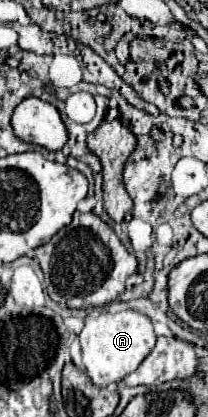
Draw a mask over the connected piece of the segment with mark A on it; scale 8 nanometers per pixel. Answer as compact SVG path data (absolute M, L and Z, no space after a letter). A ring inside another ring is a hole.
M100 309L96 313L90 313L84 319L84 329L78 335L82 345L82 357L84 357L84 369L90 375L92 383L98 387L106 387L110 383L122 381L128 373L132 373L146 355L154 349L156 333L152 329L152 323L146 315L138 311L106 311Z

